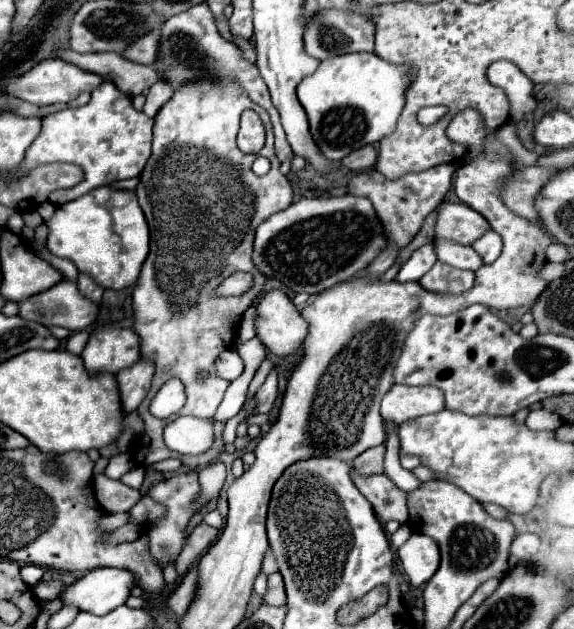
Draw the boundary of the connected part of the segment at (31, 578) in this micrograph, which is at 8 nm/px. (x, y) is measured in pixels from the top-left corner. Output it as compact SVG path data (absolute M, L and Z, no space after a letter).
M27 564L27 566L23 566L23 568L21 568L21 577L29 586L33 586L37 582L41 581L43 574L44 569L35 564Z

